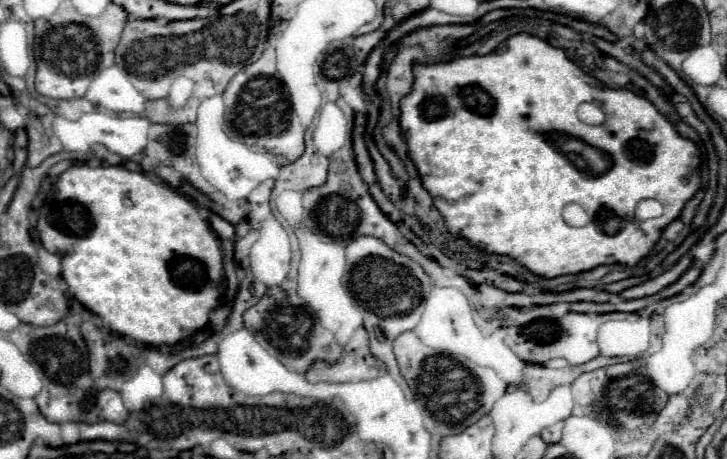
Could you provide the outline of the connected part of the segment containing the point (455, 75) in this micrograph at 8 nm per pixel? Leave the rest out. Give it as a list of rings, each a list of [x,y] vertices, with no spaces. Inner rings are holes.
[[[518,33],[518,35],[508,37],[488,55],[470,55],[470,57],[456,55],[450,61],[414,65],[412,91],[406,97],[402,97],[402,101],[400,101],[400,129],[402,129],[402,137],[408,145],[408,157],[416,165],[420,181],[422,181],[424,189],[432,195],[436,209],[442,213],[448,231],[456,237],[468,239],[472,245],[482,247],[484,251],[508,255],[508,257],[516,259],[522,267],[526,267],[528,271],[532,271],[540,277],[546,277],[546,279],[552,279],[552,277],[558,277],[558,275],[576,275],[576,273],[582,273],[582,271],[590,271],[598,265],[610,265],[610,263],[636,265],[642,257],[648,255],[648,251],[654,247],[654,243],[662,235],[664,227],[680,215],[684,203],[688,199],[692,199],[694,193],[700,187],[698,147],[690,139],[680,137],[678,131],[672,127],[672,123],[668,123],[668,119],[662,117],[646,97],[640,97],[640,95],[632,93],[628,89],[606,87],[596,77],[584,73],[560,49],[556,49],[556,47],[548,45],[546,41],[542,41],[534,35],[528,35],[528,33]],[[584,101],[596,103],[606,113],[606,119],[604,119],[602,125],[586,125],[578,119],[576,109]],[[642,199],[660,201],[666,207],[664,215],[658,217],[658,219],[648,219],[646,223],[638,223],[634,219],[634,207]],[[574,203],[580,203],[586,209],[586,213],[590,215],[590,223],[588,223],[588,220],[584,220],[579,206]]]

